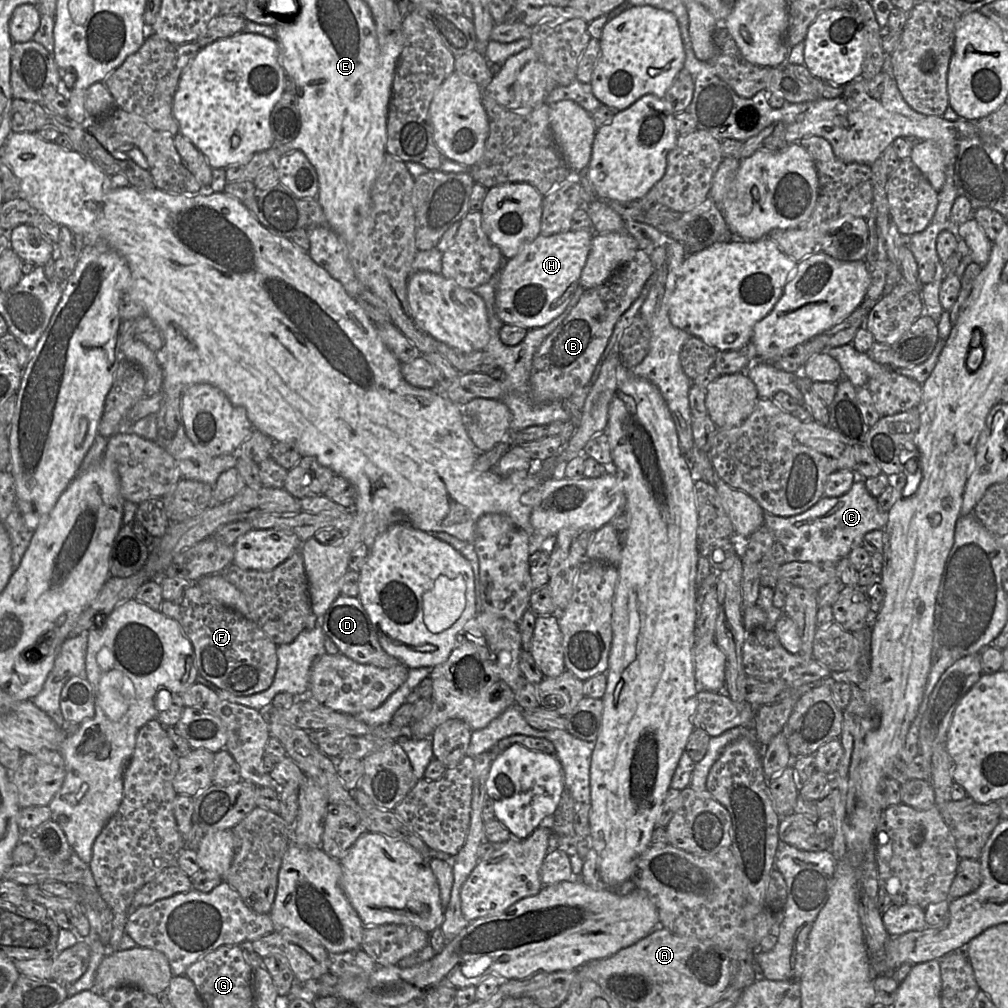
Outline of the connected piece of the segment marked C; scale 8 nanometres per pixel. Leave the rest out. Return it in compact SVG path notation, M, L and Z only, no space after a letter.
M861 478L855 479L848 492L839 497L823 496L816 504L805 512L790 516L781 517L769 513L764 514L764 525L773 533L777 542L781 543L786 551L786 562L831 562L836 565L842 558L847 557L850 552L861 546L864 535L872 530L884 530L888 522L888 512L879 509L877 498L873 497Z

